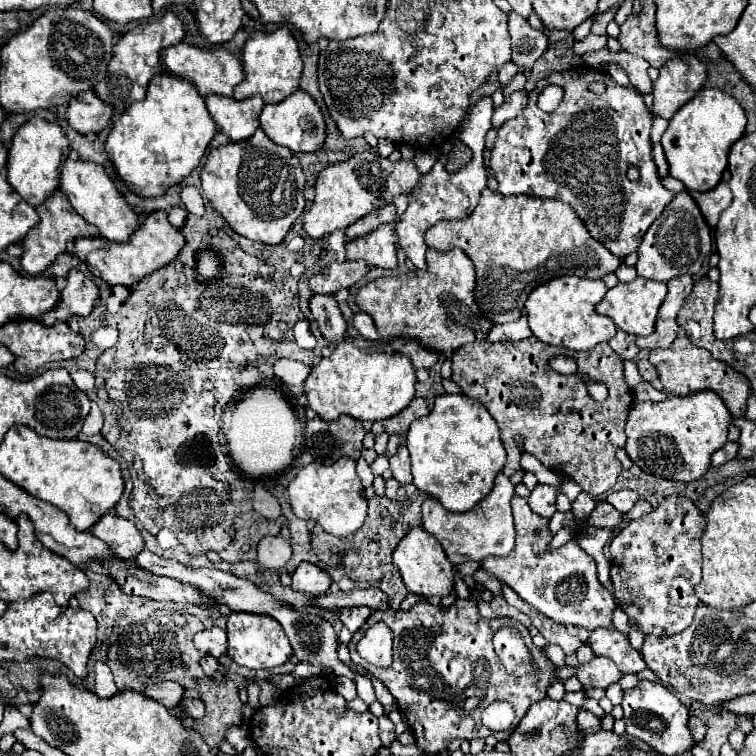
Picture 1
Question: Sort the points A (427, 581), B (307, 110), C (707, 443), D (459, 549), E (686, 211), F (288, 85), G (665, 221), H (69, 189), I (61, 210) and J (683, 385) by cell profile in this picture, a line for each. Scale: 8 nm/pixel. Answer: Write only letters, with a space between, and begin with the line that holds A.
A
B
C
D
E G
F
H
I
J

